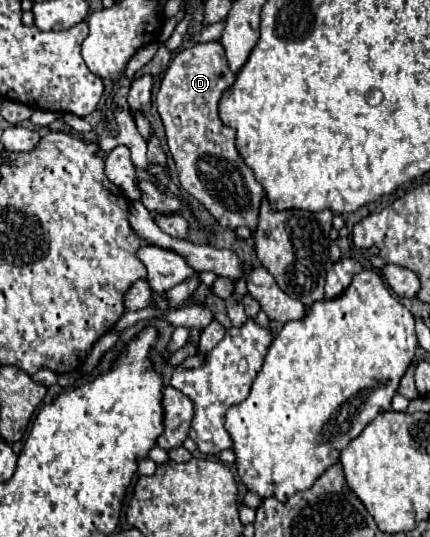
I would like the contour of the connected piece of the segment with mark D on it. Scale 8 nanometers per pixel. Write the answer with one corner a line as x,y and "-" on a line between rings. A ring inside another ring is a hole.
219,41
197,43
173,57
155,103
165,125
169,151
175,159
183,189
193,195
223,227
237,229
243,225
255,231
263,187
255,181
253,171
241,161
233,129
221,125
221,119
217,117
217,101
221,99
221,93
229,89
233,77
225,49

